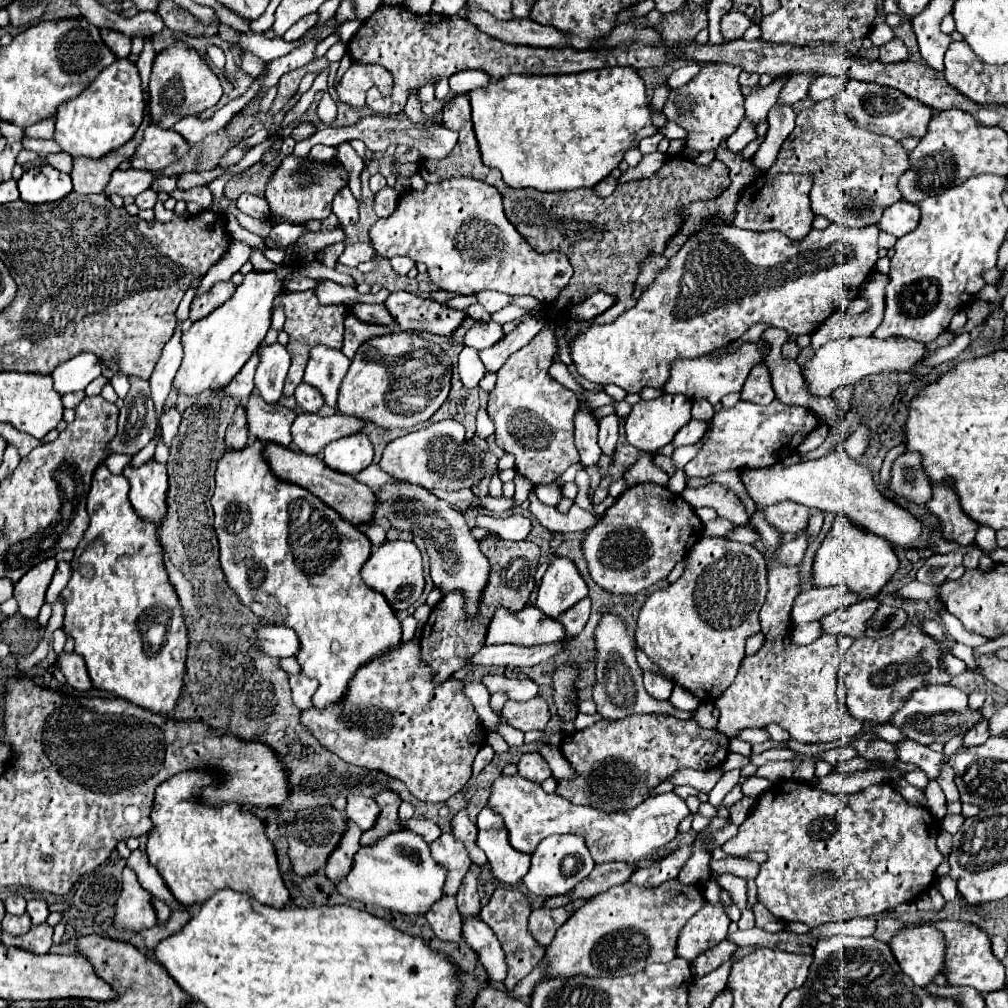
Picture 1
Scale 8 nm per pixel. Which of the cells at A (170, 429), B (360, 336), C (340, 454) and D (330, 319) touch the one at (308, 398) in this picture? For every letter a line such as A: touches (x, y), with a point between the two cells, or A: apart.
A: apart
B: apart
C: apart
D: touches (296, 388)

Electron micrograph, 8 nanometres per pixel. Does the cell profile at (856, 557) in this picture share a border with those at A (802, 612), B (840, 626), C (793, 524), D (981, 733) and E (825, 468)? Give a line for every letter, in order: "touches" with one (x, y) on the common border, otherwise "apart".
A: touches (840, 584)
B: touches (867, 599)
C: apart
D: apart
E: touches (864, 530)

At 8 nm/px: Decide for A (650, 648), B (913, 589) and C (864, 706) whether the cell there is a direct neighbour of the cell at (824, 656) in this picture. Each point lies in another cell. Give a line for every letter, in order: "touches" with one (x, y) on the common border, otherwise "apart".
A: touches (765, 598)
B: apart
C: touches (848, 710)

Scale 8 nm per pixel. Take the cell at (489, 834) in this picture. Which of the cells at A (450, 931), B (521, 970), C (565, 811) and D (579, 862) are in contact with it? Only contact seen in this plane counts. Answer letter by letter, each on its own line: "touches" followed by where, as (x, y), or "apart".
A: apart
B: touches (506, 886)
C: touches (507, 831)
D: touches (528, 868)

